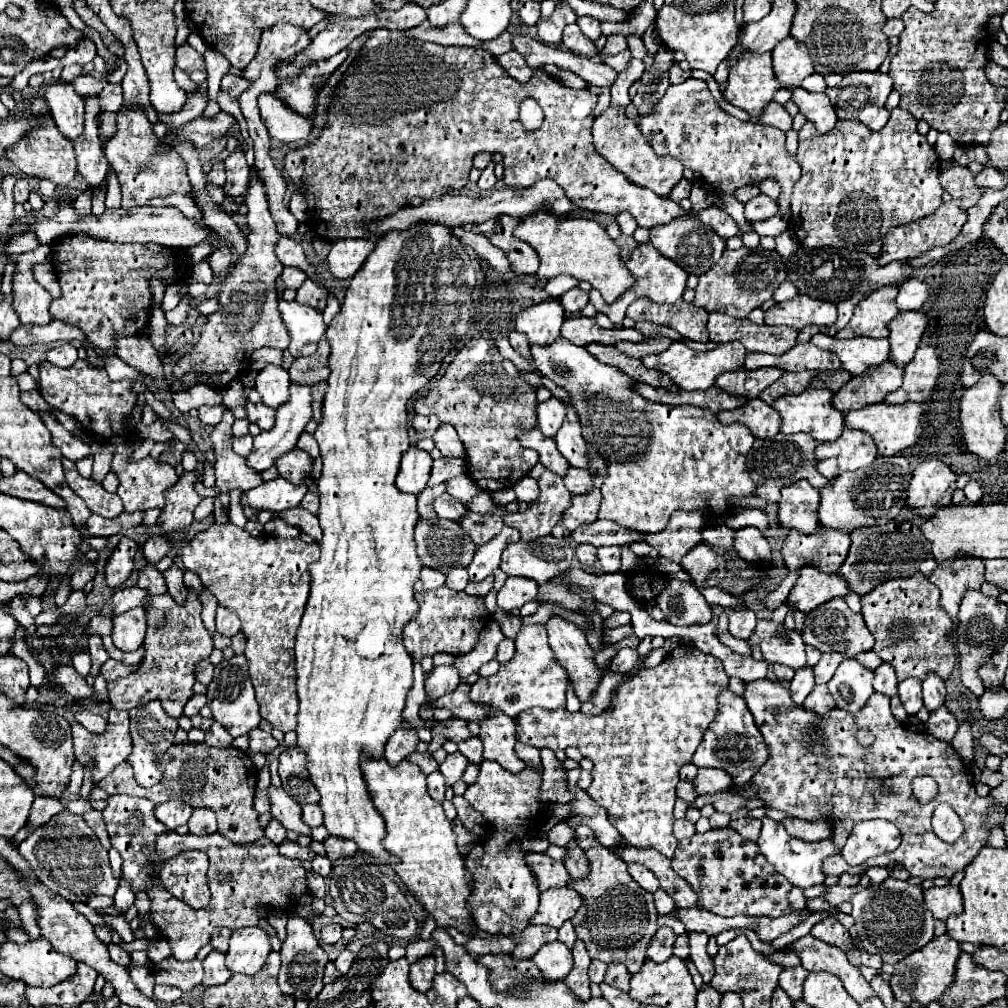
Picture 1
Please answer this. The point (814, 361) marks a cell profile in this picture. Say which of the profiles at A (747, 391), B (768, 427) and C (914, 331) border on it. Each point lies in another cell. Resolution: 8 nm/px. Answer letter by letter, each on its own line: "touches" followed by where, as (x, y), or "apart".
A: touches (764, 366)
B: apart
C: apart

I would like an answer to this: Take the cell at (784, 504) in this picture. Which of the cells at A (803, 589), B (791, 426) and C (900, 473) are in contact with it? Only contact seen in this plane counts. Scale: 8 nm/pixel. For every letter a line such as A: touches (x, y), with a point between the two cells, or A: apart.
A: apart
B: apart
C: touches (817, 508)

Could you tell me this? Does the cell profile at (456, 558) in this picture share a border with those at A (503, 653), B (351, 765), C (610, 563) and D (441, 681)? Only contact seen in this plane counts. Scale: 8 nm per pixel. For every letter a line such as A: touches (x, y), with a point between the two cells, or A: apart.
A: apart
B: touches (415, 542)
C: apart
D: apart

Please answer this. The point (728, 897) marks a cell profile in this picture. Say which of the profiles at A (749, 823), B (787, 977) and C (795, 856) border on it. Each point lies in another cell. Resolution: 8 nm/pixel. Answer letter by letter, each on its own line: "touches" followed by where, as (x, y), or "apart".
A: touches (741, 835)
B: apart
C: touches (776, 869)

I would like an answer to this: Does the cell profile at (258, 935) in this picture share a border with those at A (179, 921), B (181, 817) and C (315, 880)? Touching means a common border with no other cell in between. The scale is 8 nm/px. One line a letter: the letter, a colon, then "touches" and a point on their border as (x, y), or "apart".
A: touches (245, 926)
B: apart
C: apart

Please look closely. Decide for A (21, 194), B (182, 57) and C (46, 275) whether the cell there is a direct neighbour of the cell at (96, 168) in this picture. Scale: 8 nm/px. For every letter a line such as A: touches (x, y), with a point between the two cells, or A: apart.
A: apart
B: apart
C: apart

